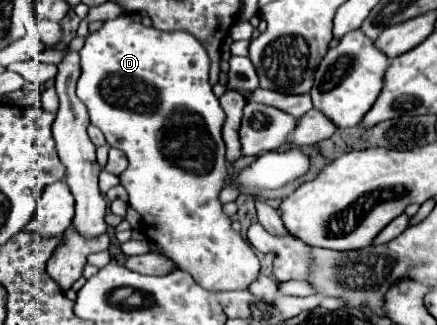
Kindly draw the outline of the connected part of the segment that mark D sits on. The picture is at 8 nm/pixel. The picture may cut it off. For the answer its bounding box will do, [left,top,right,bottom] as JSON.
[78,16,260,291]

